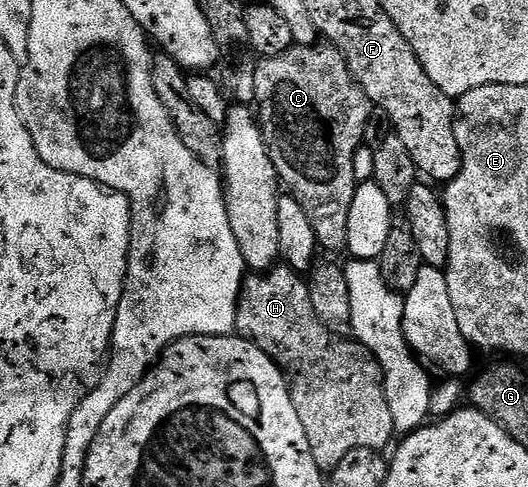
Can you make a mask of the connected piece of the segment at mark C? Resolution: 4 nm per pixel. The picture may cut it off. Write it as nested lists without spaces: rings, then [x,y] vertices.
[[[298,45],[290,47],[285,53],[281,53],[272,59],[263,59],[255,68],[255,101],[254,106],[257,108],[257,118],[263,126],[263,137],[267,141],[268,148],[271,152],[271,160],[279,173],[279,178],[284,184],[292,183],[293,194],[297,201],[301,201],[301,205],[305,209],[305,213],[309,217],[309,221],[313,225],[313,233],[317,237],[320,248],[327,251],[347,251],[347,242],[349,241],[349,209],[353,205],[353,197],[357,180],[354,175],[354,154],[357,153],[359,147],[364,146],[365,139],[363,134],[367,131],[367,122],[371,119],[371,111],[373,112],[373,104],[371,98],[368,97],[359,82],[355,79],[355,74],[351,72],[347,59],[343,52],[334,45],[312,45],[310,47],[300,47]]]

